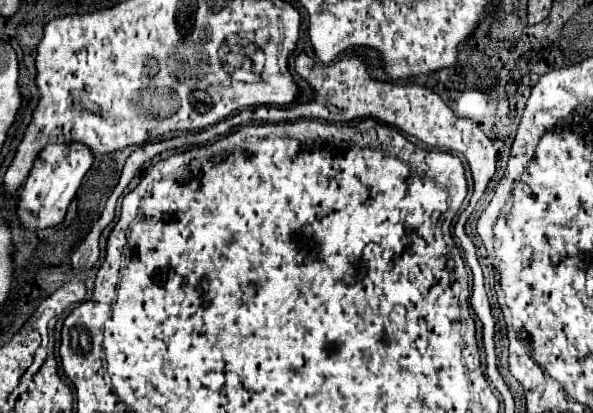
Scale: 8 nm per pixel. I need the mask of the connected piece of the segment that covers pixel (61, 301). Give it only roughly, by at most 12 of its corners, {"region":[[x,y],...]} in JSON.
{"region":[[64,284],[56,290],[42,310],[54,310],[48,328],[54,328],[66,308],[82,302],[86,296],[84,284]]}

